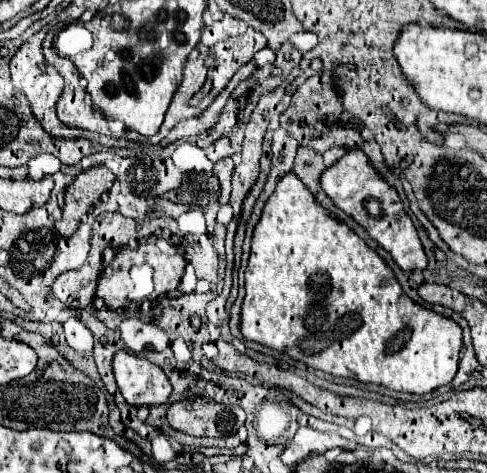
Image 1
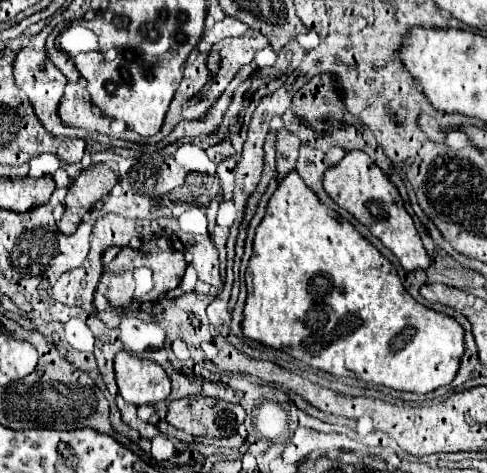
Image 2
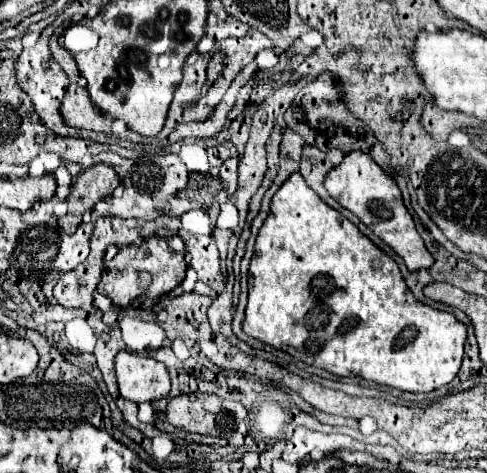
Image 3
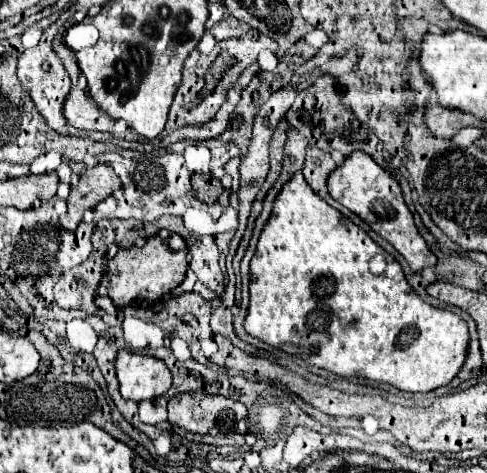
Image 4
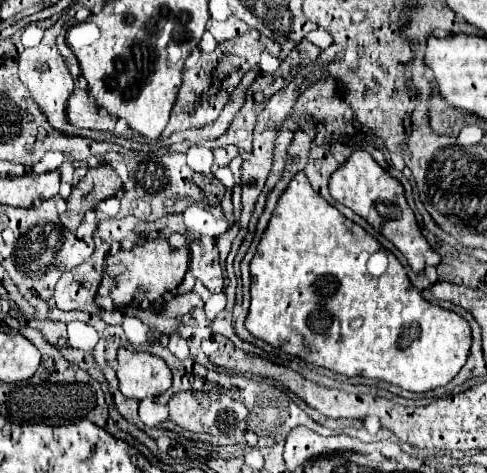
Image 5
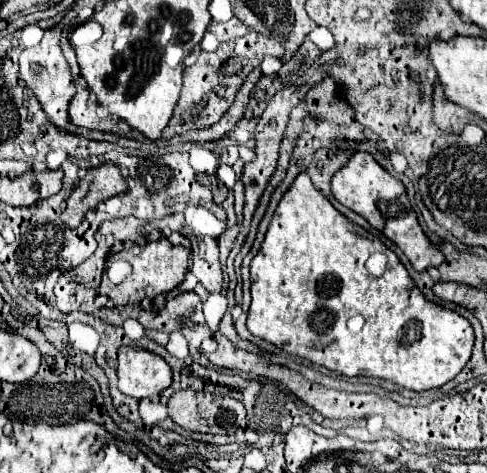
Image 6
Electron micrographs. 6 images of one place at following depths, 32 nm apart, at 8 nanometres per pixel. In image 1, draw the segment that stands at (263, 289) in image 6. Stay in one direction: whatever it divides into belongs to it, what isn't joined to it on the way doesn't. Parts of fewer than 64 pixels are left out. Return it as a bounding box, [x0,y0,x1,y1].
[240,172,462,394]

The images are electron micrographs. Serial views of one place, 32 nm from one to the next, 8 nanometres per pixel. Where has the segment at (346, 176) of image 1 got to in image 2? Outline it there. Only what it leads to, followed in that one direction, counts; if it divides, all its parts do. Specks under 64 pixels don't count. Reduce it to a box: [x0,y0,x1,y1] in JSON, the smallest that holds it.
[324,150,430,272]

